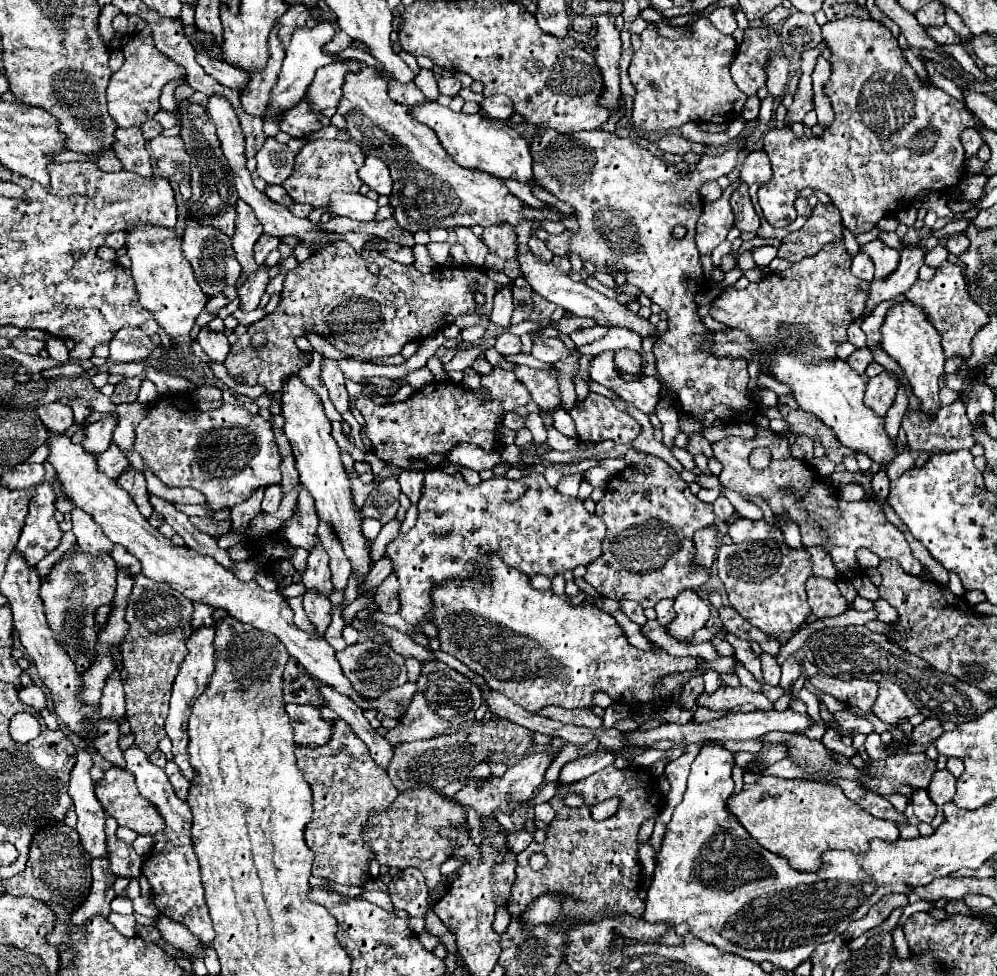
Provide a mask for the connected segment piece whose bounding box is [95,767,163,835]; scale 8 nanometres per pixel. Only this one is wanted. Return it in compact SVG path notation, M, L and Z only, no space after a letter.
M109 767L105 771L105 775L95 783L95 795L99 799L99 803L103 805L105 813L111 815L119 827L127 827L133 829L137 835L155 835L159 831L163 831L163 817L157 813L155 807L151 807L151 803L147 803L147 799L143 799L135 787L135 779L127 769L119 769L119 767Z

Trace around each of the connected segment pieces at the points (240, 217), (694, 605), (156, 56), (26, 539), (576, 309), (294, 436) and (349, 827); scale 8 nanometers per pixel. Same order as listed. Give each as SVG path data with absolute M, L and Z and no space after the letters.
M239 199L237 201L237 221L235 221L235 237L233 237L233 249L237 253L237 261L243 267L243 273L249 277L255 273L257 263L253 259L253 245L261 237L263 227L257 221L251 207Z
M685 589L675 599L677 617L667 625L667 633L677 641L693 641L693 633L705 627L709 619L709 605L695 591Z
M149 27L135 33L131 37L131 41L125 47L121 47L121 51L125 55L125 61L119 67L119 71L115 71L111 75L111 81L107 87L107 105L109 105L111 117L115 119L115 123L119 127L133 127L133 125L141 125L141 123L153 119L157 109L161 109L159 95L161 95L163 85L173 79L185 77L185 71L183 71L183 67L173 63L167 55L163 55L155 49Z
M41 483L29 503L25 527L15 547L27 559L27 563L31 563L31 567L35 567L61 543L63 531L53 517L55 511L55 493L49 483Z
M517 251L515 253L515 259L519 261L523 279L533 287L533 291L539 293L543 299L547 299L547 301L563 307L565 311L569 311L569 313L573 313L577 317L589 317L599 327L609 327L609 329L611 327L625 327L629 331L635 331L639 337L653 337L653 335L657 335L657 327L649 319L643 319L637 313L629 311L627 305L619 303L617 299L609 299L609 297L601 295L599 291L587 287L585 283L573 281L569 275L563 275L553 263L545 263L541 257L533 255L531 251L527 251L527 253Z
M291 375L291 379L287 379L287 383L283 383L281 387L281 415L285 417L283 431L293 447L293 457L297 463L301 485L309 489L309 493L315 497L319 519L325 519L333 525L337 537L343 543L345 555L351 559L351 565L359 575L359 587L361 587L361 581L369 573L371 559L369 559L367 539L361 531L361 517L353 507L349 475L343 469L339 457L339 445L331 435L331 421L325 417L321 399L309 385L301 381L299 375Z
M342 719L334 721L333 739L325 747L295 747L297 769L313 791L313 817L305 827L307 847L313 851L313 875L337 883L363 887L369 881L369 859L375 857L363 845L363 825L371 811L385 811L397 797L387 771L367 751L367 745Z

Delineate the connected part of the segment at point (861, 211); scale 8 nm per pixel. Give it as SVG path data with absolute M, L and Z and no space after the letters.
M847 17L827 21L821 32L827 49L831 51L831 75L823 91L831 101L835 119L819 137L805 133L797 137L789 127L771 129L765 135L763 149L771 159L773 177L757 195L765 219L773 227L787 227L796 219L795 199L799 191L805 187L819 189L827 193L833 205L841 211L845 229L859 235L875 229L875 225L891 211L909 207L921 191L947 191L949 187L955 187L963 177L965 165L961 133L969 127L978 130L981 123L961 101L919 79L899 49L897 39L885 25L873 19Z

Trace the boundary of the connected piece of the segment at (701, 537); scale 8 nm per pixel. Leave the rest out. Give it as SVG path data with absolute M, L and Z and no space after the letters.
M709 525L705 529L699 529L693 535L693 543L695 543L695 563L699 563L699 567L711 567L715 553L717 553L717 545L719 545L719 537L717 537L717 527Z

